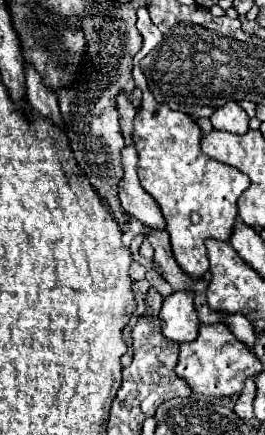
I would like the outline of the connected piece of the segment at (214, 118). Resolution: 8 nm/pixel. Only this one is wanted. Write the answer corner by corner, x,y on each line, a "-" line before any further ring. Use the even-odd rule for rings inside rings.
233,101
219,107
211,115
211,123
217,131
229,131
237,135
243,135
249,131
249,115
241,109
239,103
233,103

